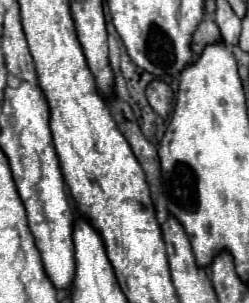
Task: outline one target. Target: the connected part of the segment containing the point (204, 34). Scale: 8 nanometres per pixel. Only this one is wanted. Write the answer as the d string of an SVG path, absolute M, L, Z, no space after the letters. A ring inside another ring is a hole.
M202 20L198 30L194 32L194 40L192 40L192 50L196 56L202 54L202 50L208 46L208 44L216 44L216 42L222 42L222 36L220 36L220 30L216 26L214 20Z

